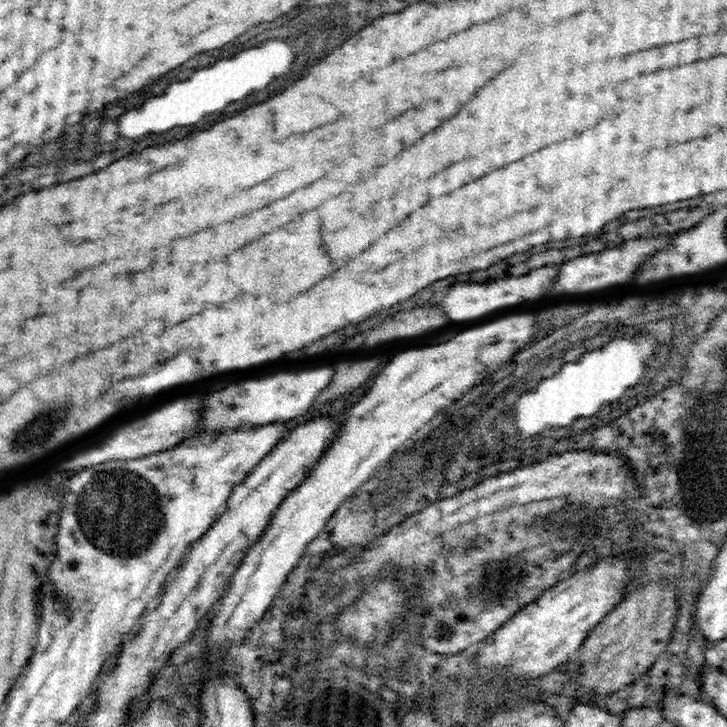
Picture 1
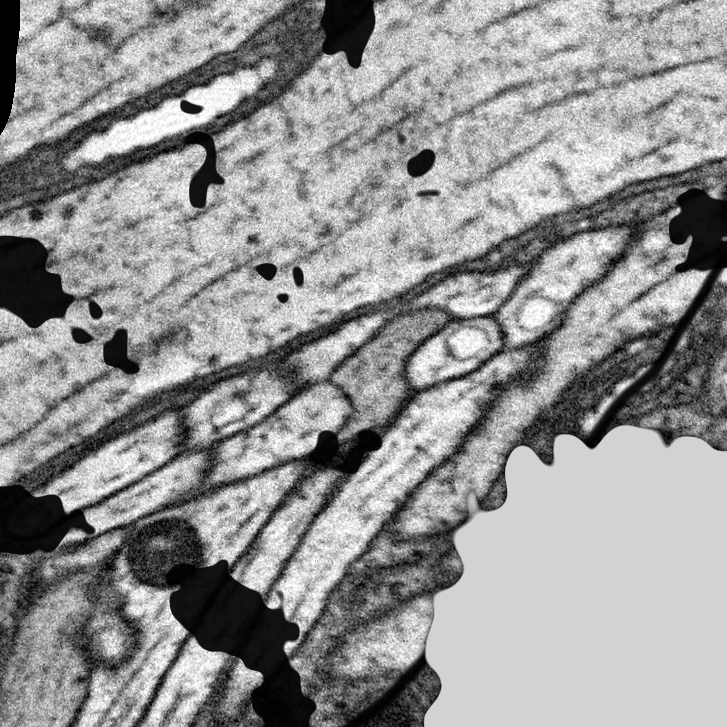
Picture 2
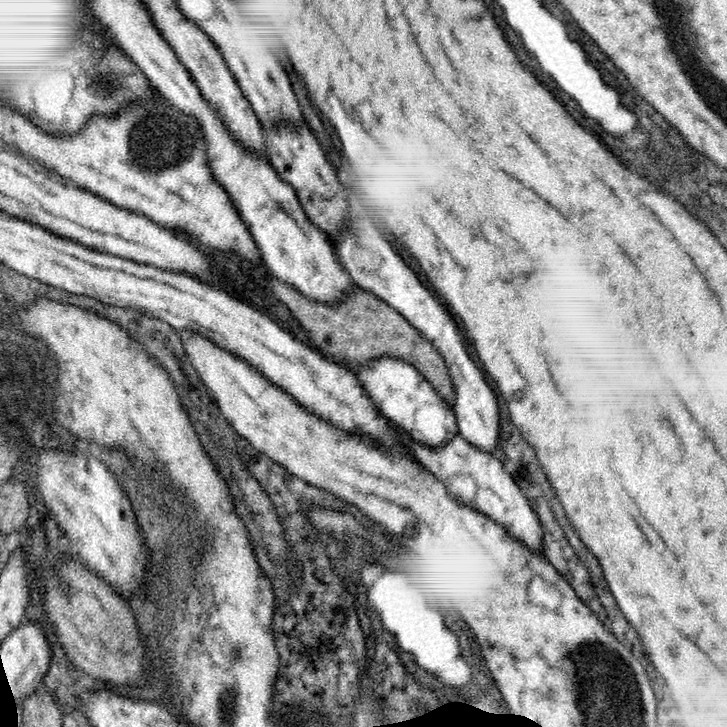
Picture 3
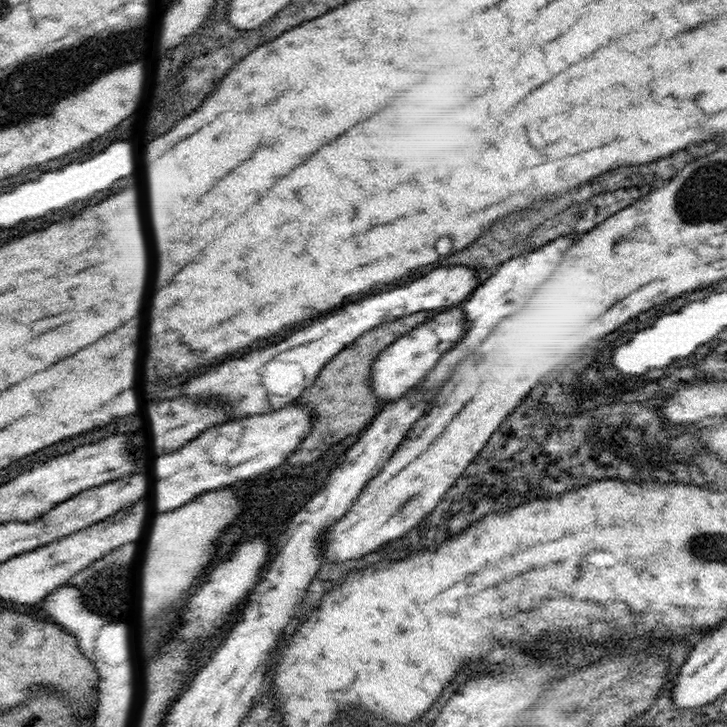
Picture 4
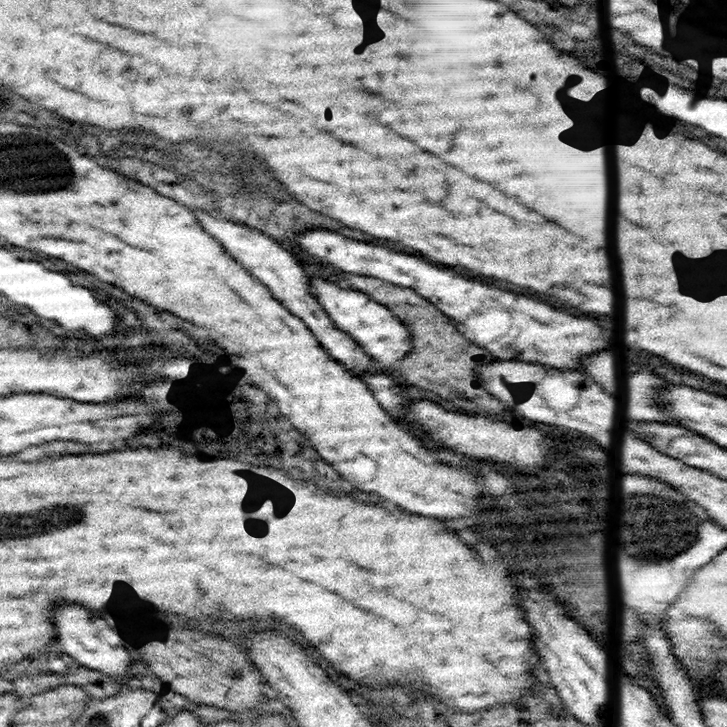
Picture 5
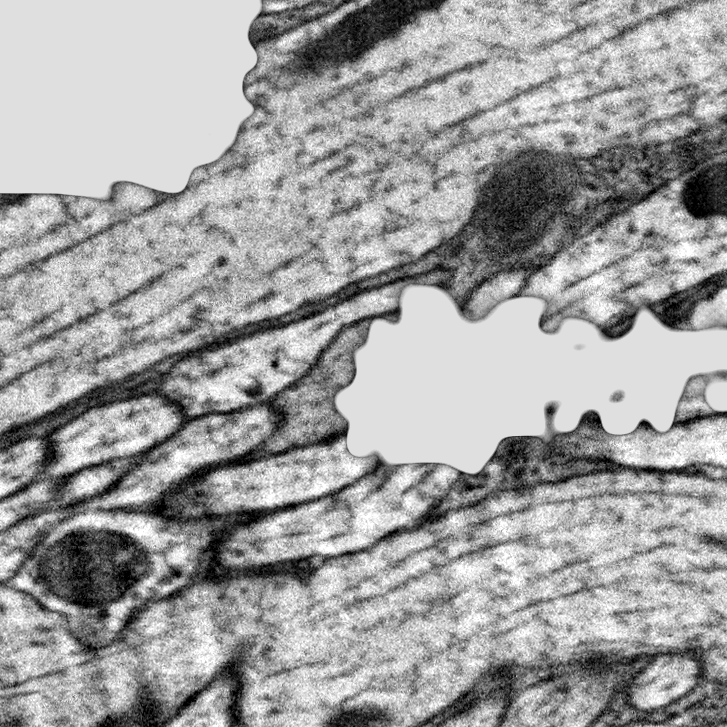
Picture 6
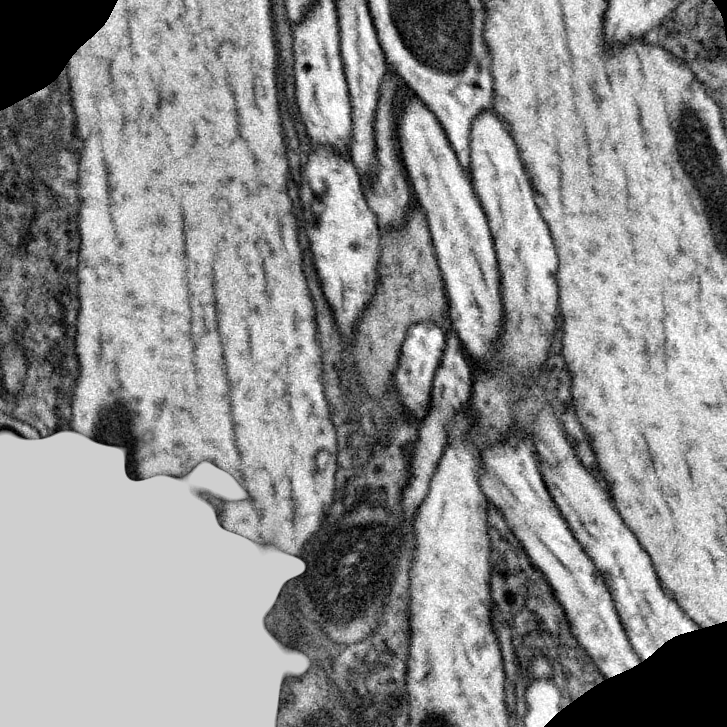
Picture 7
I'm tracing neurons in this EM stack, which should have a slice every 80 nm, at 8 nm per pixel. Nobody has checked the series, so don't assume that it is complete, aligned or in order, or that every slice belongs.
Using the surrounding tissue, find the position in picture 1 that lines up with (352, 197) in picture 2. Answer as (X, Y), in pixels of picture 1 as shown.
(348, 204)

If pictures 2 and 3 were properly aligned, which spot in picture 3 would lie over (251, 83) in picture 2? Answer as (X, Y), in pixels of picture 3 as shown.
(653, 165)

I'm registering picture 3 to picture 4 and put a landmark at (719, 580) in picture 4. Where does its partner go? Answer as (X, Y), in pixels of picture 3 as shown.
(200, 713)

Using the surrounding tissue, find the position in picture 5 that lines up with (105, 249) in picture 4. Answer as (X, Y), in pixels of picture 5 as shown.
(668, 183)

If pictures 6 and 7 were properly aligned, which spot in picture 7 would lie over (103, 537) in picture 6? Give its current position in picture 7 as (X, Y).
(412, 39)

